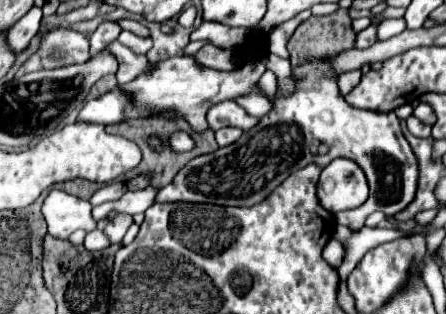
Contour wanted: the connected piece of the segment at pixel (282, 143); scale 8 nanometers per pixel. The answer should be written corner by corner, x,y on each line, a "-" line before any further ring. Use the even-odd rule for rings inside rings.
331,60
295,68
295,76
305,76
299,80
295,96
283,100
273,98
271,114
263,116
261,122
247,130
235,144
219,148
213,154
193,158
171,184
159,190
157,202
253,206
263,202
289,174
299,168
305,168
311,162
327,166
333,158
343,156
357,162
369,180
369,198
357,208
357,230
361,230
361,220
375,210
381,210
385,216
395,216
405,210
417,192
419,164
401,132
397,116
349,106
339,94
337,78
323,80
323,76
315,76
323,64
331,64

